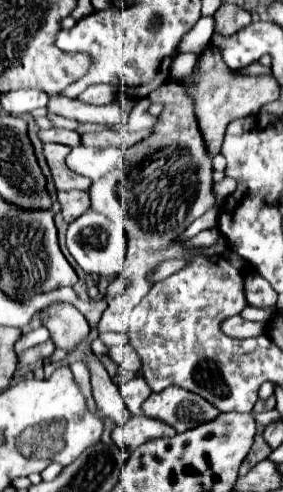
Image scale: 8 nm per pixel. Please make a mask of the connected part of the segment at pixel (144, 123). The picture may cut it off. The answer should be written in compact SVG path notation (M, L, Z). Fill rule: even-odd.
M140 99L134 105L134 109L132 109L130 117L128 117L130 127L134 127L134 129L150 129L150 127L156 125L158 117L156 115L150 115L148 113L148 107L150 107L150 101L148 99Z

